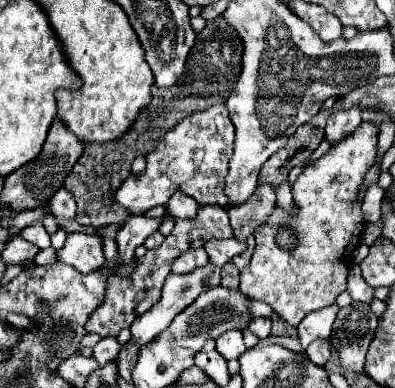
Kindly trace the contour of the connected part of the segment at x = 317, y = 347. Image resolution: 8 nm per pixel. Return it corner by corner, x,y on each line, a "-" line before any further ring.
317,338
313,344
309,344
307,348
307,356
313,364
317,366
325,366
325,362
329,360
329,354
331,354
333,346
331,346
331,340
329,338

